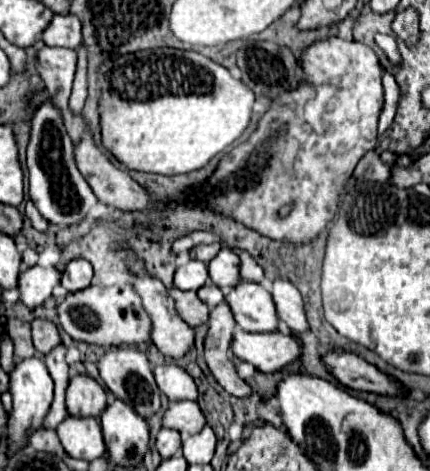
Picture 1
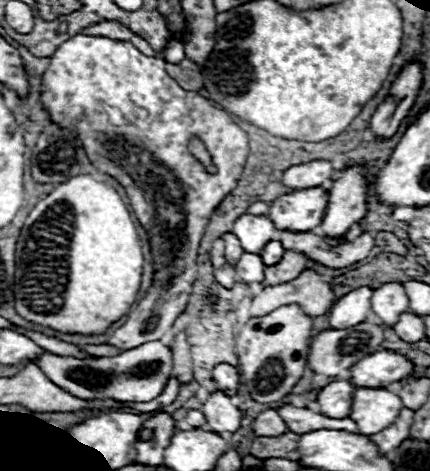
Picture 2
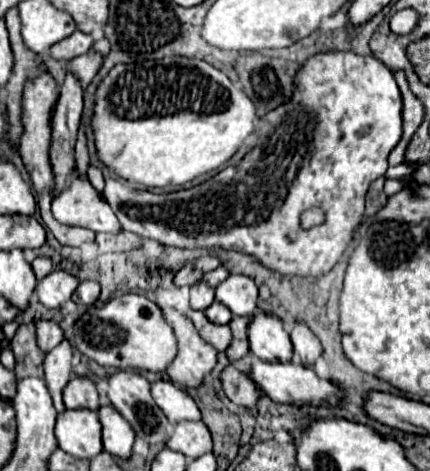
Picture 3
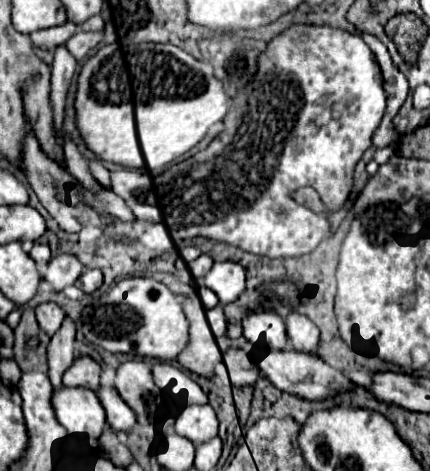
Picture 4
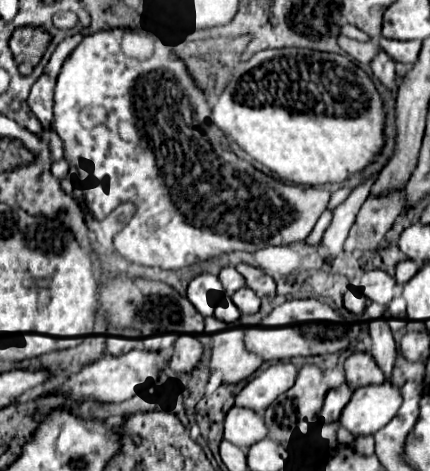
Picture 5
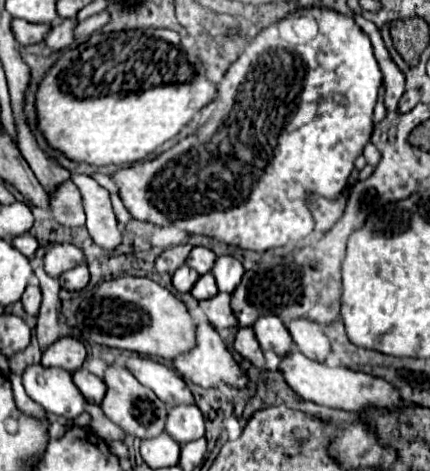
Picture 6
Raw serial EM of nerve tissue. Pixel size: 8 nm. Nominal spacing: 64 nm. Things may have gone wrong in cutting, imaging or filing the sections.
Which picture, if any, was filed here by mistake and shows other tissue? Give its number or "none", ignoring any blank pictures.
none

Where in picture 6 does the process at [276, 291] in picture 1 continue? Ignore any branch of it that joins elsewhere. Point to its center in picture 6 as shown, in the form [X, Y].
[309, 337]

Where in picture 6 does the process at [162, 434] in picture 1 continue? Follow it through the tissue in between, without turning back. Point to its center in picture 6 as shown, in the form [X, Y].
[160, 452]

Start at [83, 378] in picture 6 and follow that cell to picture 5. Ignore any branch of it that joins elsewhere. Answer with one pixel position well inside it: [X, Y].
[334, 400]

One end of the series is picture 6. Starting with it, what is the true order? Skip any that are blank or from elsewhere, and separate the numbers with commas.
6, 5, 4, 3, 2, 1

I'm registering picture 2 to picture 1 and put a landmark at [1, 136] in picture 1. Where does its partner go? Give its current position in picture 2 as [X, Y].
[71, 422]

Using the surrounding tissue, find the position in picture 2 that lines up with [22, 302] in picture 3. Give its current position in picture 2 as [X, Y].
[227, 442]

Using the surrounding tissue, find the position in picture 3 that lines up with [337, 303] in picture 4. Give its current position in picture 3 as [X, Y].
[346, 325]

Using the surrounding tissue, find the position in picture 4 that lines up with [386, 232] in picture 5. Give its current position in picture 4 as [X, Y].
[60, 216]

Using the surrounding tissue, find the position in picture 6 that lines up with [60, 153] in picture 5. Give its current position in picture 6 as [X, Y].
[373, 136]

